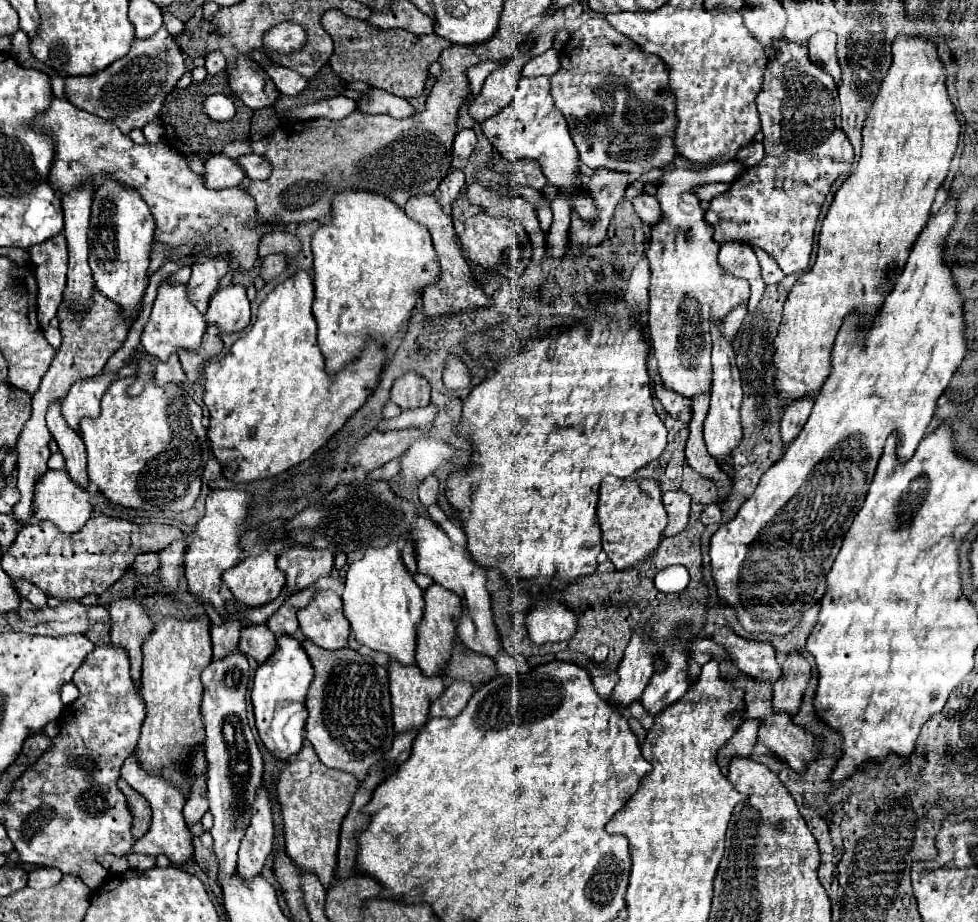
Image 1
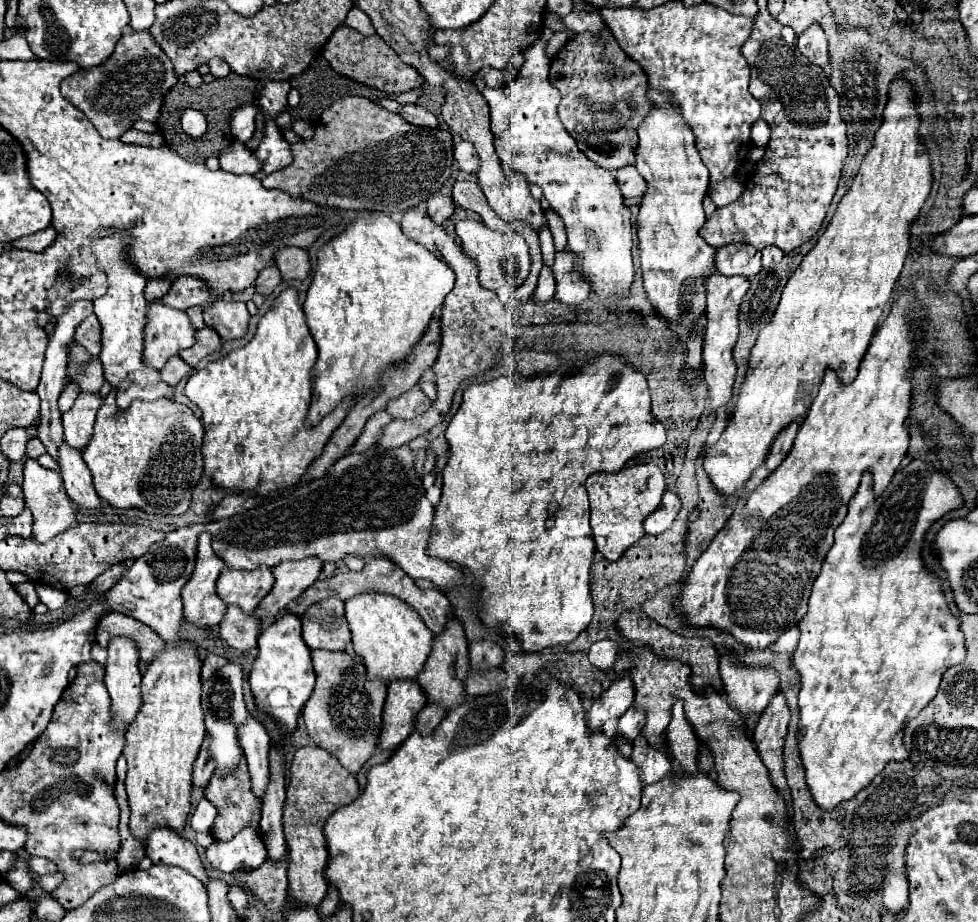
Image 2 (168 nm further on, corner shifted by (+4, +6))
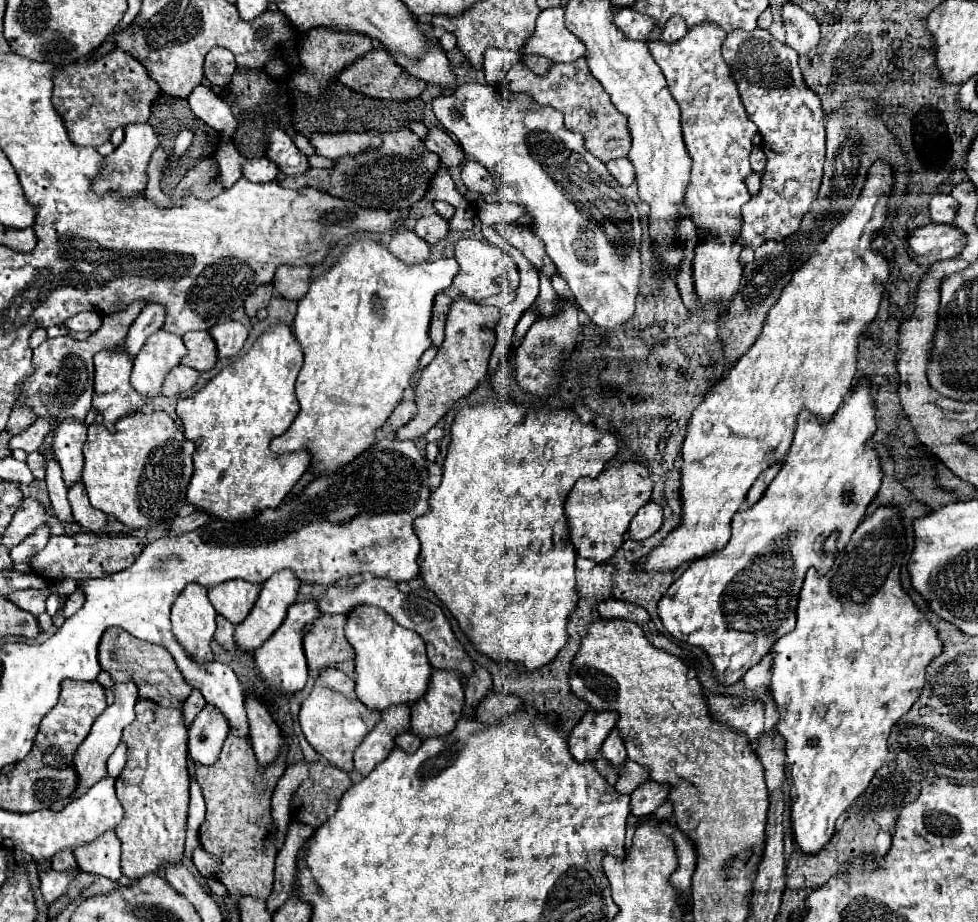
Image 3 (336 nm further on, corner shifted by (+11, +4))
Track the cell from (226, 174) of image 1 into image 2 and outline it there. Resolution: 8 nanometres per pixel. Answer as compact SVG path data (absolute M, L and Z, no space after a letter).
M234 143L232 147L228 147L218 159L220 167L234 175L256 175L262 171L260 159L254 157L254 153L242 143Z

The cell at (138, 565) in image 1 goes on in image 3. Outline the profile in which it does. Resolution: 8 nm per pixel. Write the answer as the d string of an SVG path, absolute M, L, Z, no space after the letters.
M75 591L73 595L69 595L67 601L65 601L65 607L63 607L63 615L71 617L75 611L79 611L81 605L83 605L83 599L85 599L83 591Z

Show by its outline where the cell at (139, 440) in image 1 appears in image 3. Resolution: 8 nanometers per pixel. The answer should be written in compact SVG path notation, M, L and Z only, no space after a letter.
M135 411L115 423L115 433L107 431L101 417L97 417L89 425L89 435L83 447L85 467L83 467L83 483L89 495L89 501L95 509L113 515L121 523L139 529L139 527L155 527L163 525L177 517L177 511L185 503L185 493L193 475L193 455L197 447L193 441L185 439L183 429L165 413L165 411Z

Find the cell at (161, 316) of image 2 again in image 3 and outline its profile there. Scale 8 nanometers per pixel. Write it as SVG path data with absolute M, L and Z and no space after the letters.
M159 329L147 337L145 345L133 359L131 385L145 395L155 397L161 391L165 375L179 365L179 359L185 355L187 347L181 337Z

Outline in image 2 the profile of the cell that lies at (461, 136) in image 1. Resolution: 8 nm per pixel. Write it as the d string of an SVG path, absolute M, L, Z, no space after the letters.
M460 141L456 147L454 147L454 159L460 167L460 171L466 171L466 173L478 173L480 169L480 159L476 157L476 149L472 143L468 141Z

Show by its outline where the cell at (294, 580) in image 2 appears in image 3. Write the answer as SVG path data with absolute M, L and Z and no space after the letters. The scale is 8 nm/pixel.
M283 569L283 571L277 571L273 573L265 583L263 583L263 589L259 593L259 599L255 601L253 609L249 611L249 615L245 617L243 623L239 623L235 627L235 635L237 635L237 645L239 649L243 651L255 651L257 647L261 647L261 643L265 643L263 639L269 635L283 623L283 619L287 617L287 609L289 605L295 603L295 597L299 593L299 585L301 581L297 579L297 575L291 571L291 569Z

